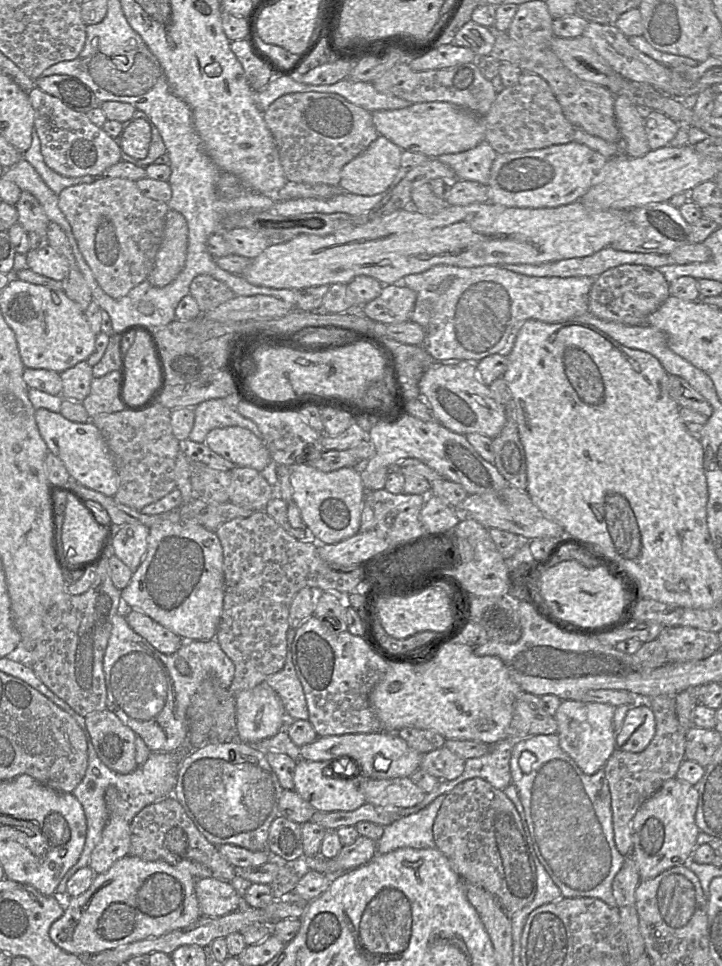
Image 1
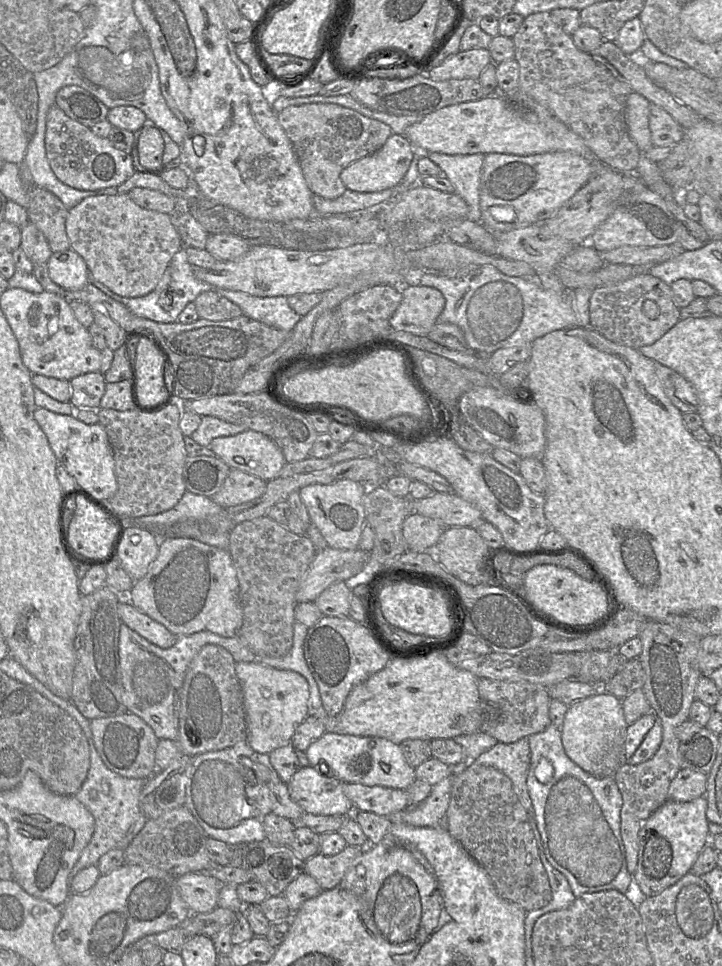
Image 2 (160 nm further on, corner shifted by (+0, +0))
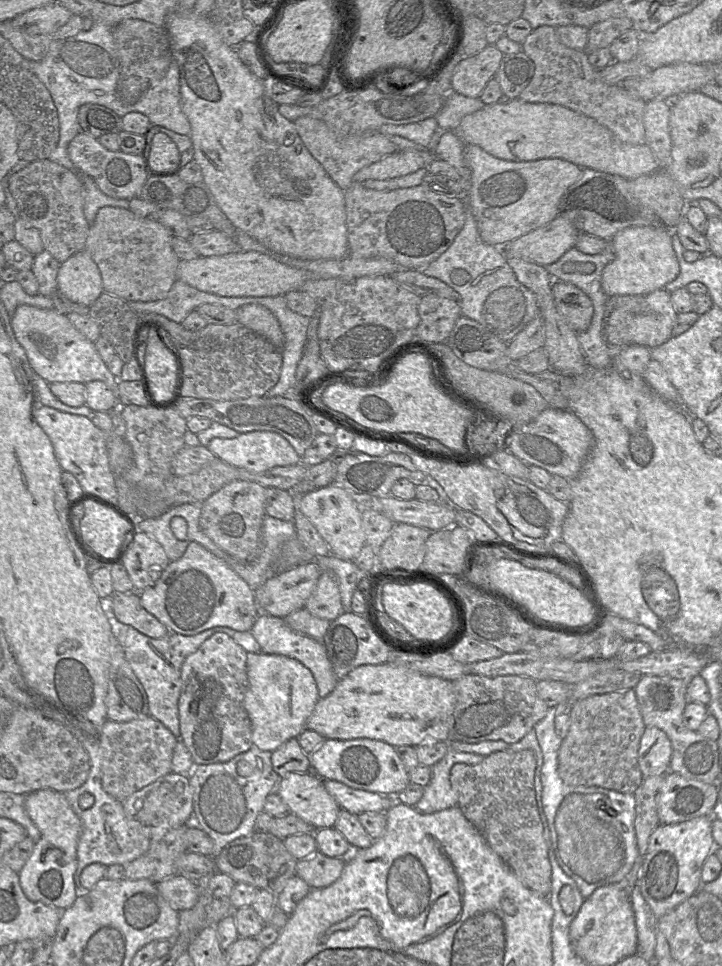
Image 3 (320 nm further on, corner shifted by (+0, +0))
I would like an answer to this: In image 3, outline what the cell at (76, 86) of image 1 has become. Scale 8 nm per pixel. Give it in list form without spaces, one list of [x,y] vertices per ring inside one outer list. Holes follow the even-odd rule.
[[[86,103],[79,107],[78,122],[84,132],[94,138],[107,133],[119,133],[123,130],[121,117],[113,110],[93,103]]]

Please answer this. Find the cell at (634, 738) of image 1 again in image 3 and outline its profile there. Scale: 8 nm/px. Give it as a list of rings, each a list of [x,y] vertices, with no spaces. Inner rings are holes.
[[[653,726],[646,727],[640,741],[638,763],[645,777],[665,775],[670,771],[672,745],[667,734]]]

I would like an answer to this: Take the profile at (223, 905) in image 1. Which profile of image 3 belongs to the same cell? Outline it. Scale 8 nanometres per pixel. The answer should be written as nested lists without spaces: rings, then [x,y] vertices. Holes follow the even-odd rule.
[[[181,875],[170,876],[156,885],[163,898],[177,911],[191,909],[198,901],[196,882]]]

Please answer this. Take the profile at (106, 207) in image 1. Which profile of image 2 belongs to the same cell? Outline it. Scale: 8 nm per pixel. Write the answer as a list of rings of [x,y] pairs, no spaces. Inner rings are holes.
[[[127,193],[84,198],[68,210],[65,227],[71,249],[84,259],[90,276],[123,297],[153,291],[182,245],[168,214],[140,207]]]

